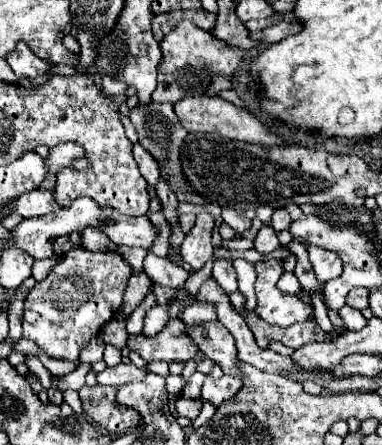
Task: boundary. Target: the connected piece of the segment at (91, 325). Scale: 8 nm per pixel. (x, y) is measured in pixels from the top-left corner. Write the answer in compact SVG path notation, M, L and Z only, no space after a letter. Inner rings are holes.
M83 247L67 251L63 259L51 269L47 279L35 285L25 297L23 339L31 339L53 359L79 363L81 347L119 311L131 273L131 265L115 251L93 253ZM65 279L81 281L83 285L59 285Z

